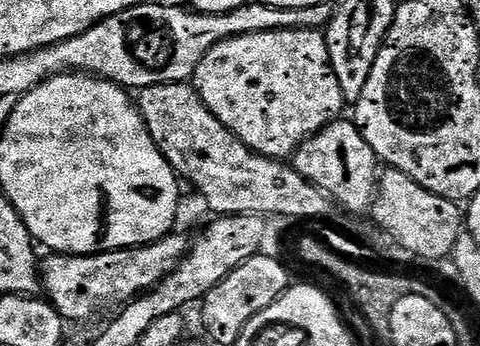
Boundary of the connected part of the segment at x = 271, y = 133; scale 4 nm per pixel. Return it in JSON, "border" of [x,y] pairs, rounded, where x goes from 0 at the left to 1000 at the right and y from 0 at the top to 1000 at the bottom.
{"border":[[[571,87],[535,92],[456,121],[410,185],[402,228],[427,312],[477,370],[519,431],[554,457],[598,462],[638,399],[675,376],[719,315],[710,243],[685,185],[679,107],[663,87]]]}

